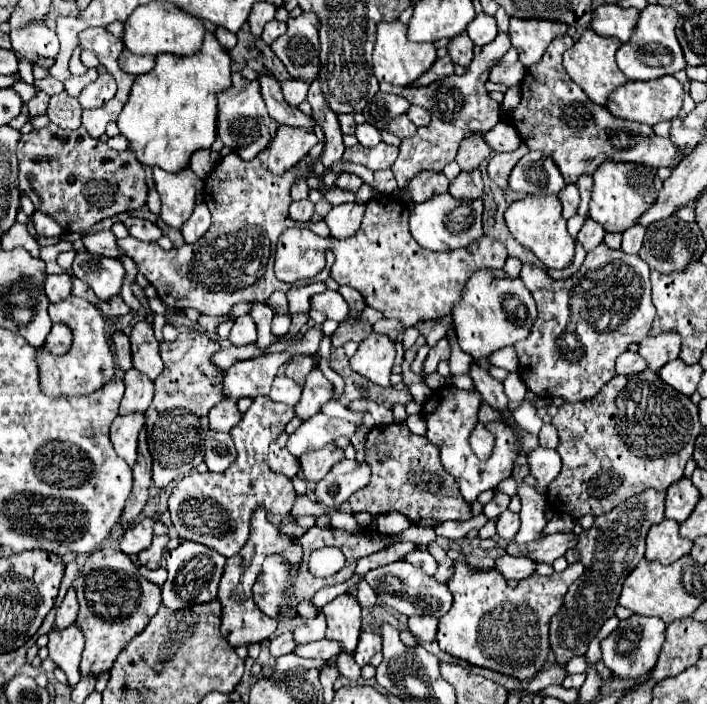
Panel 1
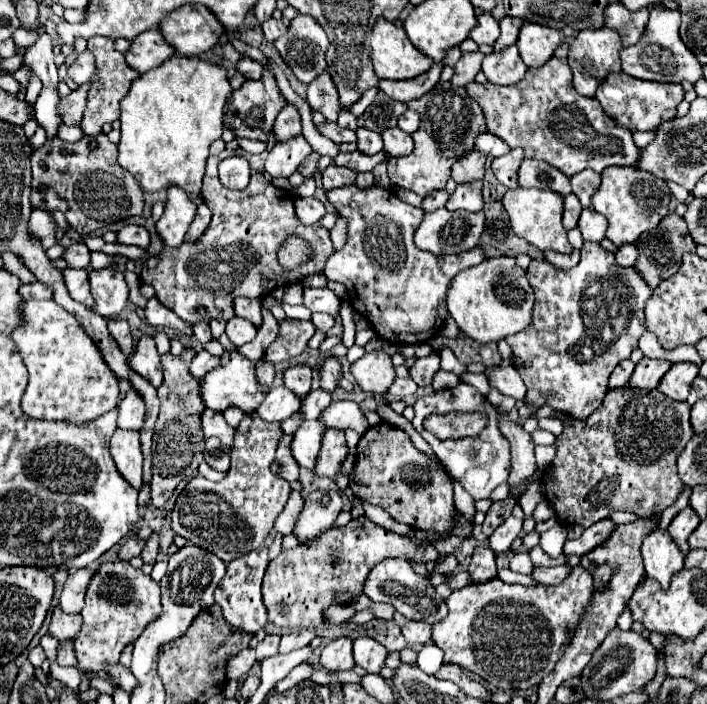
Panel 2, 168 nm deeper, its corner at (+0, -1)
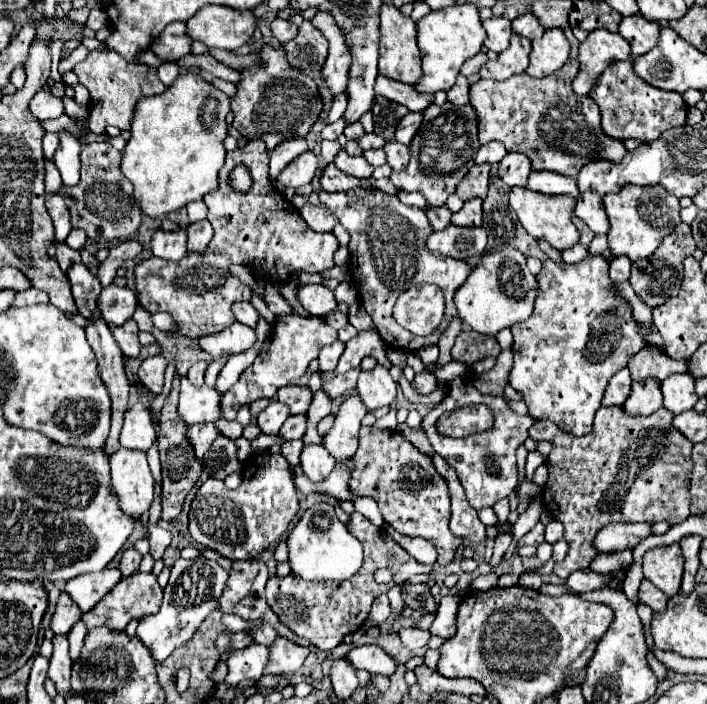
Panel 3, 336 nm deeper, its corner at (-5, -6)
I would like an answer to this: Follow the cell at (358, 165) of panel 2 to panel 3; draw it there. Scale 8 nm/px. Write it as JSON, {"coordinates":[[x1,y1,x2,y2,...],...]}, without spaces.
{"coordinates":[[340,149,338,155,334,157,334,165,336,165,340,171,344,171,344,173,348,173,348,175,352,175,352,177,358,177,358,179,370,177,372,171,374,171,374,169,366,163,364,157,352,157,352,155,348,155,344,149]]}

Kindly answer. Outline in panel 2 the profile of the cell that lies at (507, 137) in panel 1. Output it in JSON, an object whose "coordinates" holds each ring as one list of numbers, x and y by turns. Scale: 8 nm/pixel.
{"coordinates":[[491,132,479,134,479,138,477,138,477,142,475,142,475,148,481,150,481,152,485,152,485,154,489,154,489,156,493,156,493,158,503,156,503,154,507,154,507,152,511,150,511,148,507,146,507,142,503,142,499,136,495,136,495,134,491,134]]}

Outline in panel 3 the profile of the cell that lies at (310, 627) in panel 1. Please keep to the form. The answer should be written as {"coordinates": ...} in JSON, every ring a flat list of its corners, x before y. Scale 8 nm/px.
{"coordinates":[[280,635,274,639,274,643,268,647,268,651,270,651,270,657,268,657,268,665,262,675,296,673,310,653,308,647,300,647]]}

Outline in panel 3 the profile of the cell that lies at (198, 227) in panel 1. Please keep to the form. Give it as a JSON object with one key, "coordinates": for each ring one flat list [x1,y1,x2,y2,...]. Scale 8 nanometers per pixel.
{"coordinates":[[198,221,188,225,188,251,202,253,208,247,212,235,214,235,214,229,208,221]]}

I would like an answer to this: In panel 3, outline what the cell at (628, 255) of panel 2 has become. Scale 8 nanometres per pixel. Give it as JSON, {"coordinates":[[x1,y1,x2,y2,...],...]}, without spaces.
{"coordinates":[[616,257,616,259,612,259,610,261,610,279,614,283,626,281,630,277,630,267,632,267,632,263,630,263,628,257]]}

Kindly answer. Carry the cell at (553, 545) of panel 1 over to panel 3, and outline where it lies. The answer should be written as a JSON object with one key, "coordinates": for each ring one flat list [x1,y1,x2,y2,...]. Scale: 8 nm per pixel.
{"coordinates":[[612,523,596,535,596,547,600,553,618,553,628,547,636,547,642,539,652,535,650,523]]}

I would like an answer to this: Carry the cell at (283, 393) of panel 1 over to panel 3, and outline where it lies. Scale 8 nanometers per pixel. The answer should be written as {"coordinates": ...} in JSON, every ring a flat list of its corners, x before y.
{"coordinates":[[272,399,270,405,258,415,258,427,264,435,276,435,282,427,282,423,288,419,288,407,284,407,284,403]]}

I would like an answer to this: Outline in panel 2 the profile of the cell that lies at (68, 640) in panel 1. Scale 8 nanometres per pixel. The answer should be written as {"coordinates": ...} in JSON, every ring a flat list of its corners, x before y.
{"coordinates":[[59,608,53,610,49,634,59,640,57,650,61,650,67,640,75,642,79,630,81,630,81,614,65,614,65,612,61,612]]}

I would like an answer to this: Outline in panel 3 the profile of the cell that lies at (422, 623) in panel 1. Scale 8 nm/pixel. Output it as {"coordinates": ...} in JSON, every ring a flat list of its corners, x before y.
{"coordinates":[[408,627,408,629,400,631,402,645,408,649,414,649,414,651,424,649,428,645,428,639,430,639,430,633,424,629,418,629,418,627]]}

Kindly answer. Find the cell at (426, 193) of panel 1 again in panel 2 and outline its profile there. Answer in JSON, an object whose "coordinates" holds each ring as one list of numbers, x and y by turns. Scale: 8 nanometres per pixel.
{"coordinates":[[435,190,435,192,429,192,423,200,423,210,425,212,431,212,431,210,437,210,437,208,443,208,449,200,449,192,447,190]]}

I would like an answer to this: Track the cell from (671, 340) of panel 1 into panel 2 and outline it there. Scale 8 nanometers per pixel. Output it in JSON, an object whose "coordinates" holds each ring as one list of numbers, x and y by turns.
{"coordinates":[[645,356,635,366,633,376,629,380,629,386,633,386,633,388,647,388,647,390,655,388,669,368,671,368,671,362,667,362,667,360,653,360,653,358]]}

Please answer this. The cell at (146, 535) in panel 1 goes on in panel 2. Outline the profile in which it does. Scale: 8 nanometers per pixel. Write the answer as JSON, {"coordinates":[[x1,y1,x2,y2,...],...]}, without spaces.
{"coordinates":[[133,534,127,540,123,540,123,544,119,548,119,558,121,560,131,560,133,556,139,556,143,546,145,546,145,540,141,540,137,534]]}

